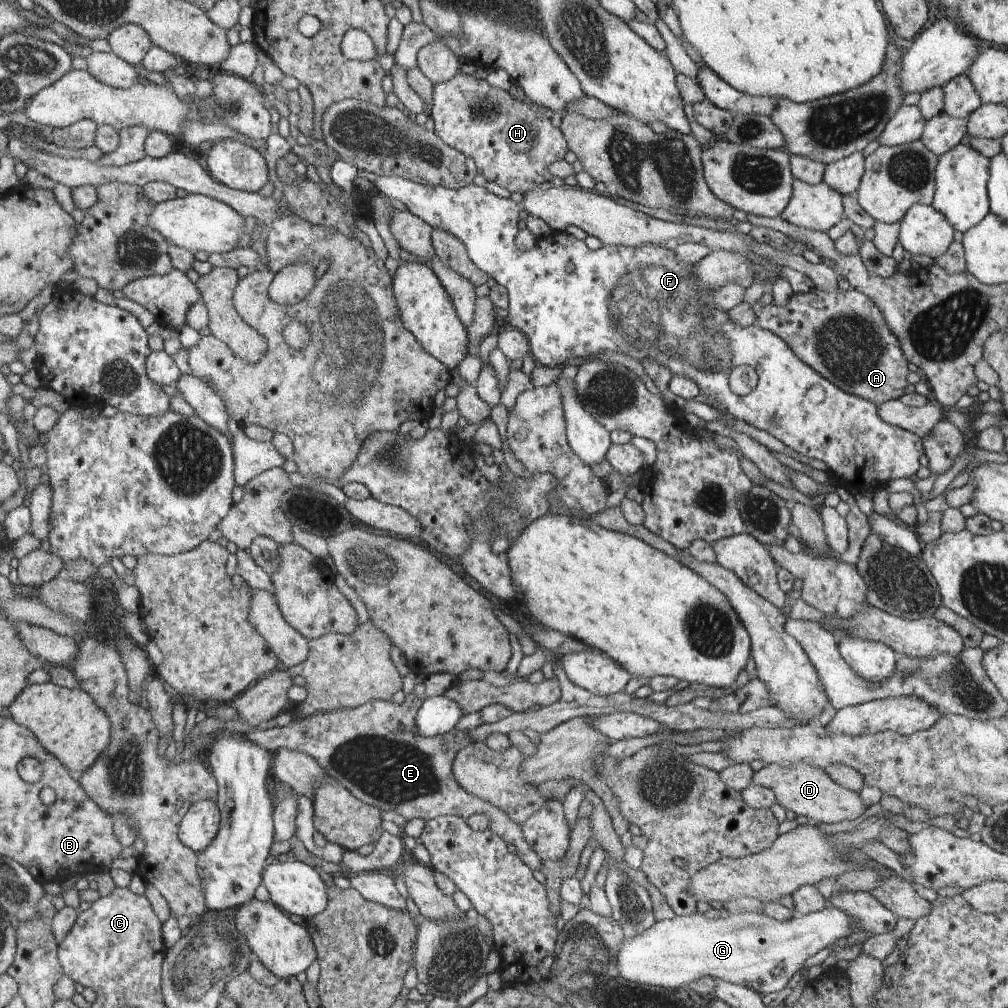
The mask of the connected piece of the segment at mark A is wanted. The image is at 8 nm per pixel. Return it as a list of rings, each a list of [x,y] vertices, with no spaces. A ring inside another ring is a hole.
[[[847,286],[840,290],[834,288],[830,292],[815,288],[806,293],[793,293],[790,300],[782,306],[774,302],[764,305],[760,301],[756,301],[752,306],[756,313],[754,325],[777,333],[802,362],[844,392],[877,405],[890,399],[899,399],[904,394],[904,387],[908,383],[906,376],[910,372],[909,361],[901,350],[898,337],[889,329],[882,311],[864,293]]]

